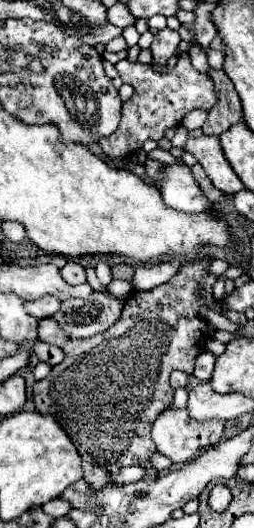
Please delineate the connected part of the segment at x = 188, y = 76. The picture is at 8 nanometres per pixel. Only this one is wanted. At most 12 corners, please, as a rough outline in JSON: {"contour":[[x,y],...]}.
{"contour":[[120,60],[134,88],[116,132],[98,144],[126,158],[164,138],[194,108],[212,110],[216,86],[184,66],[170,72]]}

